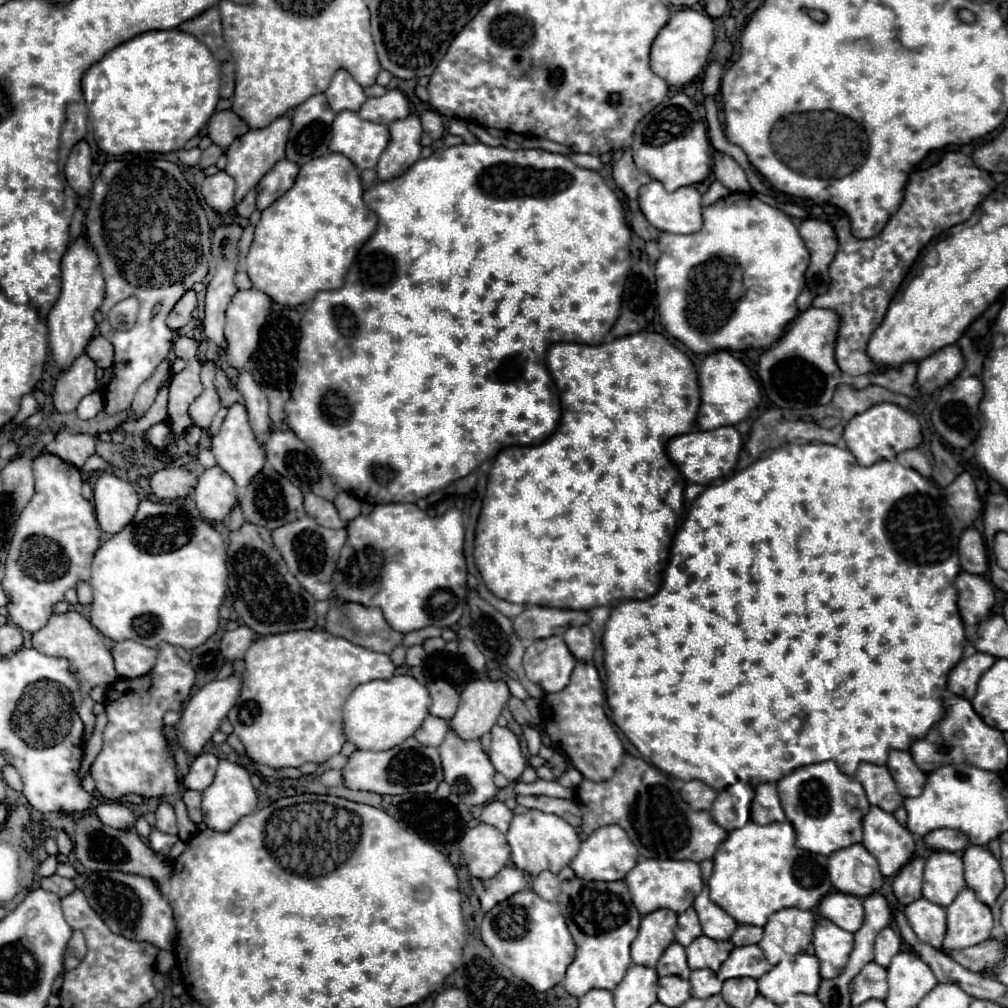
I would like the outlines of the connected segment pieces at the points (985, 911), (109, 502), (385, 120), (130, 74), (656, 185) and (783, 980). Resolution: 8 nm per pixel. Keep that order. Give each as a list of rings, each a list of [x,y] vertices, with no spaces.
[[[962,888],[956,900],[946,908],[948,930],[944,938],[944,948],[968,948],[990,938],[992,932],[992,912],[978,900],[972,888]]]
[[[102,472],[98,476],[94,484],[94,500],[100,528],[108,534],[116,534],[130,524],[140,504],[134,484],[114,472]]]
[[[388,90],[384,96],[368,98],[358,110],[358,116],[362,116],[364,120],[380,124],[390,124],[394,120],[406,118],[408,114],[410,114],[410,104],[400,90]]]
[[[152,30],[122,42],[92,64],[82,78],[82,90],[88,104],[88,120],[102,152],[112,156],[128,152],[174,152],[182,150],[216,110],[220,100],[220,62],[190,34],[178,30]]]
[[[658,180],[640,188],[640,210],[658,230],[692,234],[702,228],[702,202],[694,186],[668,192]]]
[[[798,954],[782,960],[766,976],[758,978],[758,992],[774,1004],[784,1004],[794,994],[816,994],[820,980],[818,958]]]

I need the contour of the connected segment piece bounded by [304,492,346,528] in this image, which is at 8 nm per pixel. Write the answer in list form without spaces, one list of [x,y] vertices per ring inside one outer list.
[[[308,492],[304,496],[304,510],[310,518],[314,518],[324,528],[344,528],[346,526],[346,522],[340,520],[334,504],[316,496],[316,494],[312,494],[312,492]]]

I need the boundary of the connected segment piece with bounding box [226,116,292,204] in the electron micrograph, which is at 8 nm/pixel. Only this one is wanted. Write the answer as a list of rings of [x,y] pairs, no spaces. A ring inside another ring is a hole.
[[[280,116],[274,122],[270,122],[266,128],[258,128],[258,130],[248,130],[244,136],[240,136],[238,140],[234,140],[228,150],[228,166],[226,172],[236,180],[236,194],[234,194],[234,202],[238,204],[246,192],[250,188],[254,188],[262,176],[278,162],[284,158],[284,150],[286,150],[286,142],[288,142],[288,132],[290,132],[292,120],[288,116]]]

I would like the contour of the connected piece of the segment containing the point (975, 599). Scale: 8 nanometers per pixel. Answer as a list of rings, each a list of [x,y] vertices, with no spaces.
[[[960,572],[954,580],[958,590],[958,608],[964,624],[978,624],[994,606],[992,586],[982,576],[970,576],[968,572]]]

